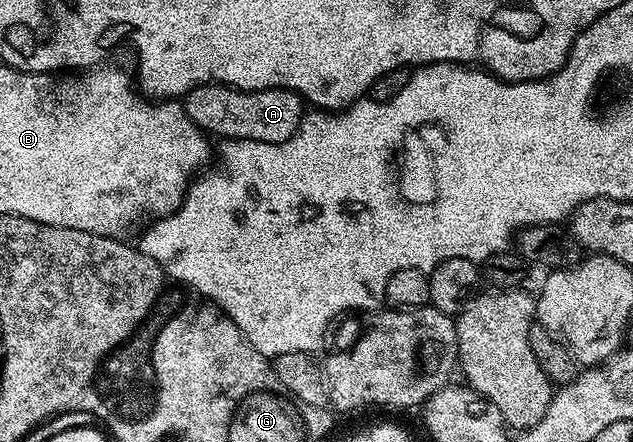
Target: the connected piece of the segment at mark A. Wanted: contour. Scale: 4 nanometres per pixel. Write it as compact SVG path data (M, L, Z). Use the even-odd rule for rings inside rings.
M201 84L186 93L181 106L194 125L211 137L218 136L222 140L259 140L279 144L292 138L304 119L302 97L286 88L242 92L227 84Z

